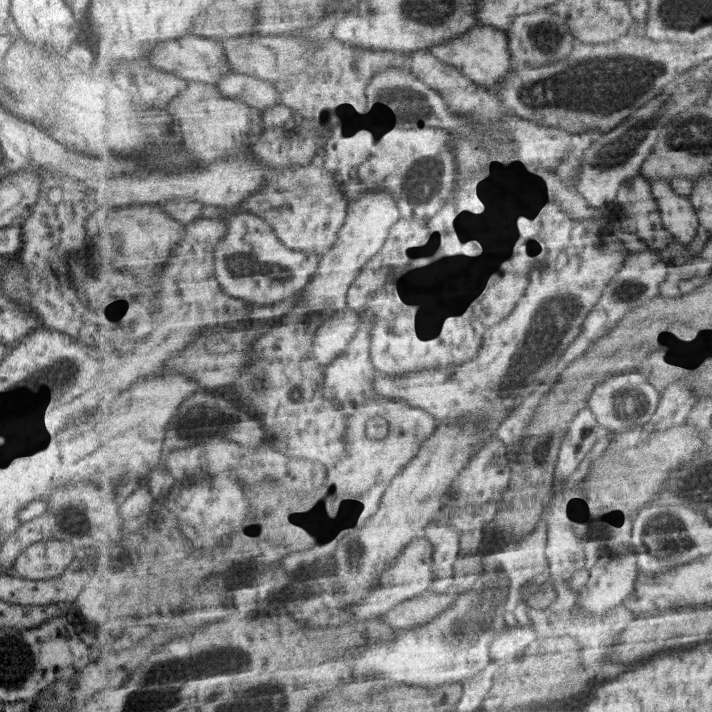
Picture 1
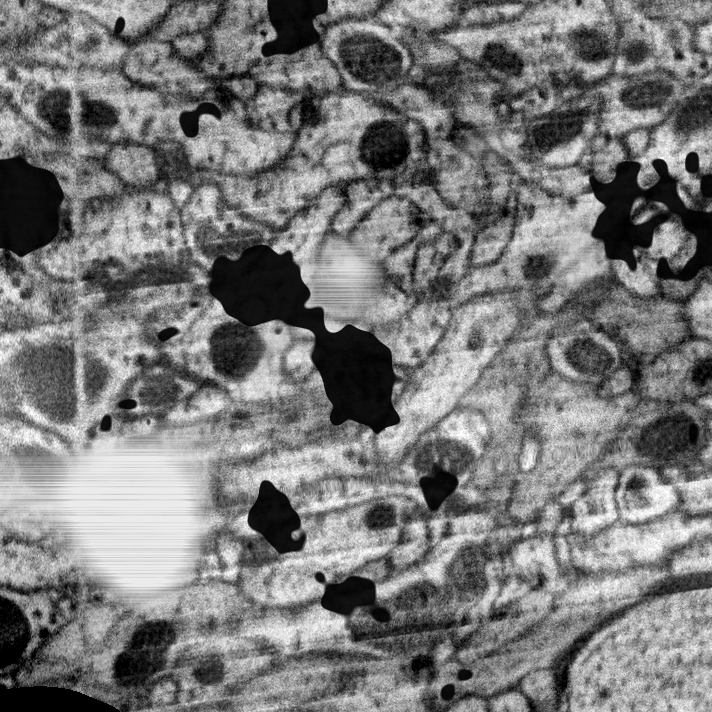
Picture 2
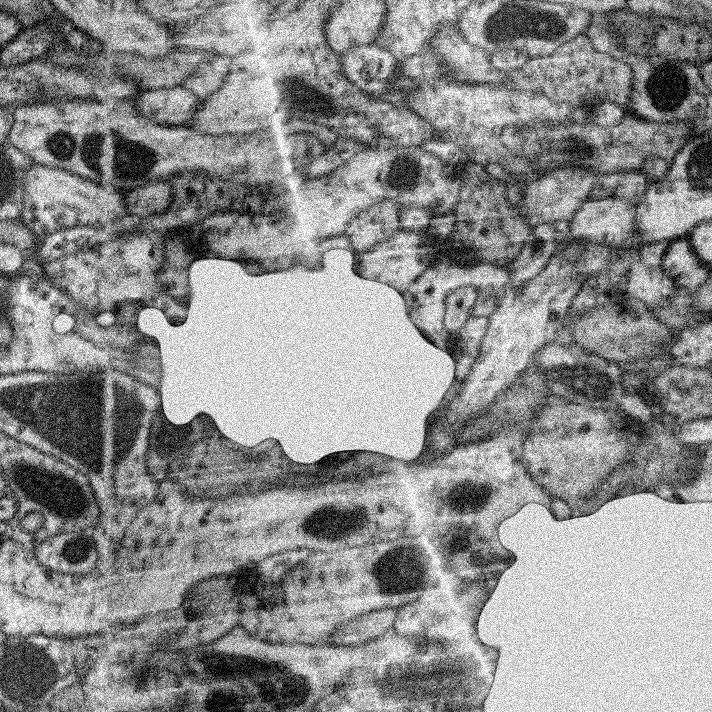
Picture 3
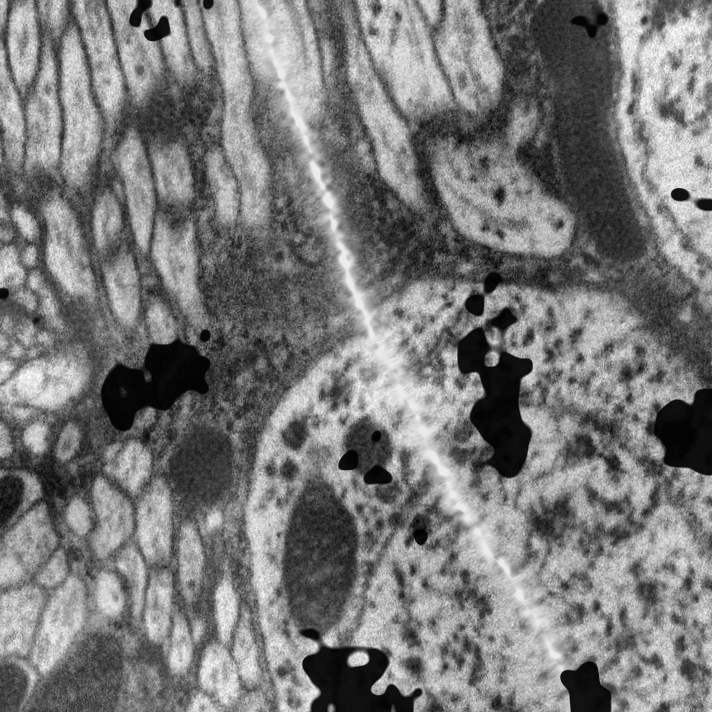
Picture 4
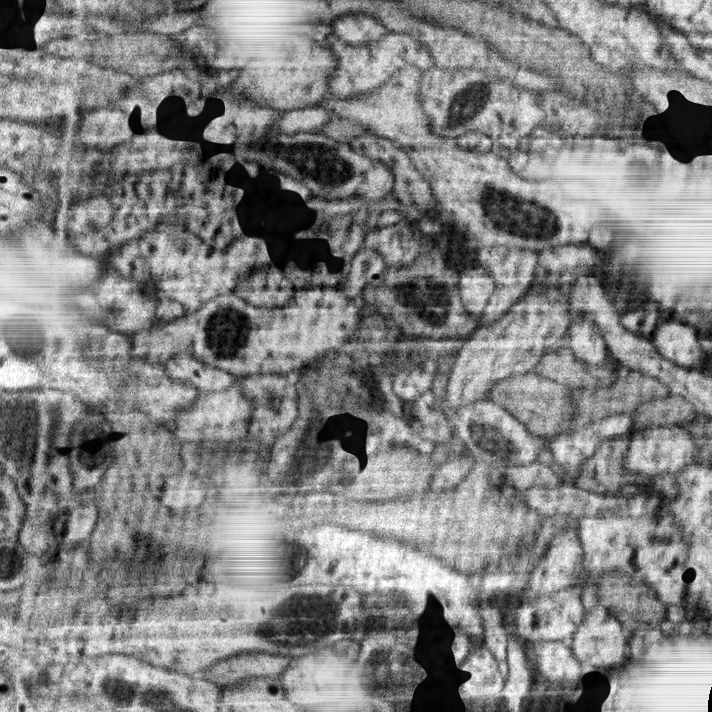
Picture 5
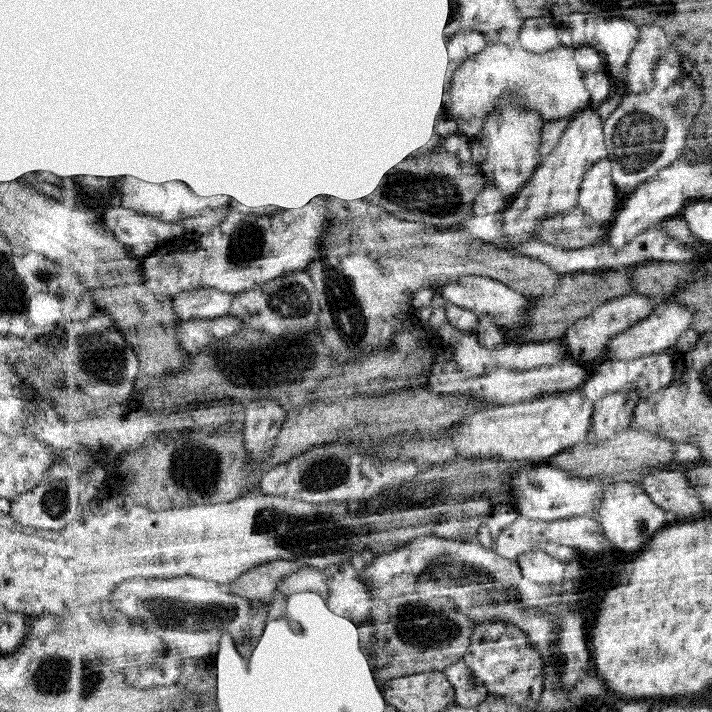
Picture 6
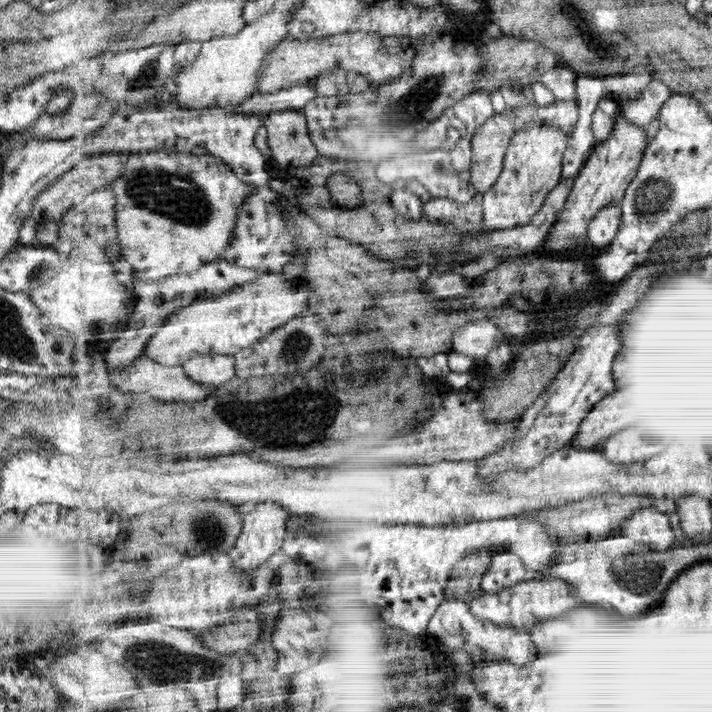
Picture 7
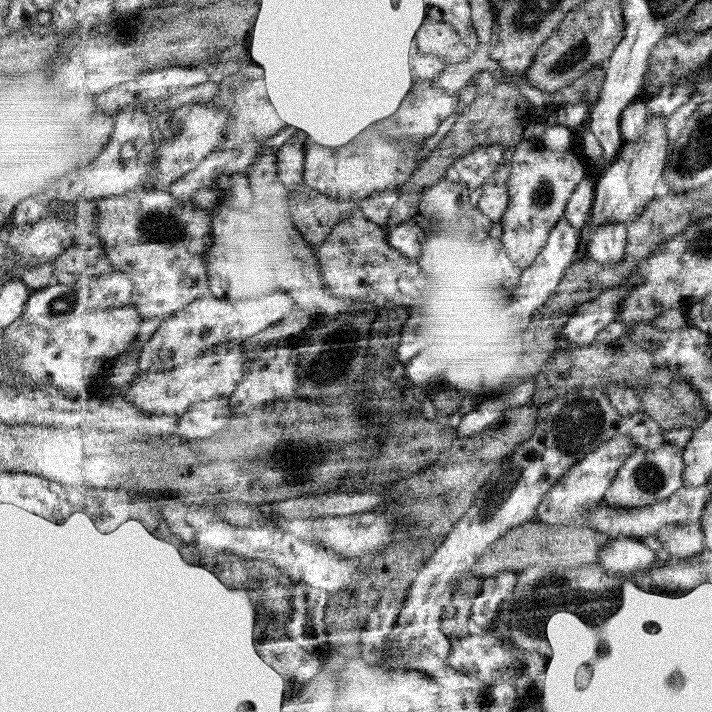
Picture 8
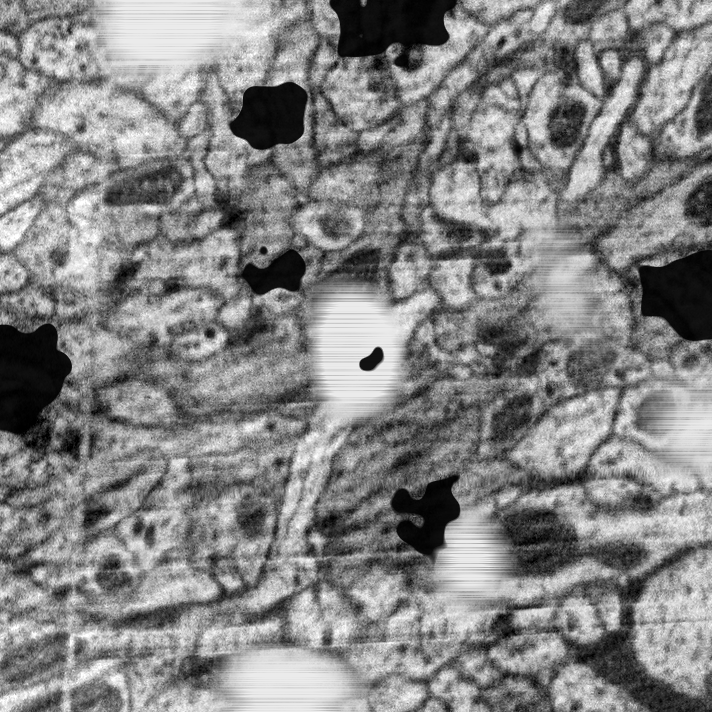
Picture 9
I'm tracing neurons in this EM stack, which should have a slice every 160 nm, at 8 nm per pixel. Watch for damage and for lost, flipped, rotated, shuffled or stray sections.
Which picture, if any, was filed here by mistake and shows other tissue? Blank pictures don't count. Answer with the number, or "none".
4

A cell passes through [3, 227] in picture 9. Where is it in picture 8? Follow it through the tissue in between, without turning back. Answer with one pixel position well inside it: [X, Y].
[3, 306]

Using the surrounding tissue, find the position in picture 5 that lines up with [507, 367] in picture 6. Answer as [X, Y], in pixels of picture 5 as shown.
[475, 480]

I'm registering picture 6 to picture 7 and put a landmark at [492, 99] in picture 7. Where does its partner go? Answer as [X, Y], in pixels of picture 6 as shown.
[479, 42]

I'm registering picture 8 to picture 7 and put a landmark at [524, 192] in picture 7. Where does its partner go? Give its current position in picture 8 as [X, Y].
[527, 233]

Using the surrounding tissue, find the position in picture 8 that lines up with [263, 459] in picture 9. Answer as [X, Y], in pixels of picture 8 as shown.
[260, 543]

